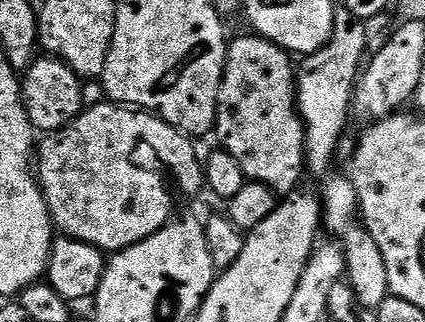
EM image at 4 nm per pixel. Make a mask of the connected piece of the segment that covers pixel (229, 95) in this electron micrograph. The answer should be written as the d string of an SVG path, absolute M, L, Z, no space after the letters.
M249 35L231 39L228 44L216 136L226 143L225 151L240 162L247 181L268 186L286 198L297 189L294 187L301 182L306 163L306 125L296 103L296 64L279 44Z

